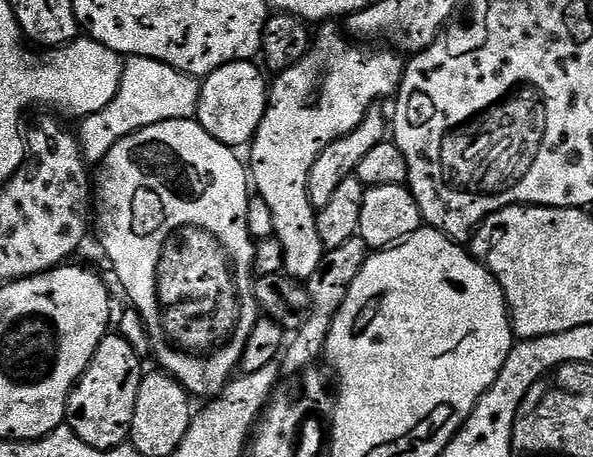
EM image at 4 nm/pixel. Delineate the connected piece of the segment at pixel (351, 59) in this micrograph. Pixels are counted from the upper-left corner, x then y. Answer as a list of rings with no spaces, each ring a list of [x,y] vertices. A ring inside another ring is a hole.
[[[327,22],[322,25],[323,28],[317,32],[318,39],[312,43],[310,52],[305,58],[301,58],[301,62],[297,62],[292,68],[287,68],[283,72],[278,73],[270,81],[269,84],[269,100],[267,105],[267,113],[265,118],[261,118],[261,126],[257,130],[255,139],[249,145],[249,153],[251,152],[251,164],[249,160],[249,180],[253,185],[254,191],[261,197],[265,198],[265,202],[269,202],[269,210],[273,213],[273,226],[275,227],[275,237],[283,243],[283,248],[287,252],[285,254],[285,262],[283,263],[283,272],[286,275],[293,277],[294,280],[306,282],[310,280],[313,274],[317,274],[317,266],[321,266],[321,258],[324,254],[324,246],[321,242],[321,234],[317,234],[317,209],[311,204],[309,198],[309,170],[313,170],[313,162],[317,162],[317,158],[321,154],[321,150],[325,150],[325,146],[329,146],[337,138],[341,138],[345,134],[349,134],[353,130],[357,130],[357,126],[361,126],[361,122],[365,118],[365,114],[372,106],[378,105],[379,100],[394,97],[396,95],[398,86],[403,80],[403,70],[405,67],[405,60],[400,53],[394,50],[376,50],[371,46],[359,46],[363,48],[354,48],[350,44],[348,33],[342,27],[338,28],[338,23]]]

